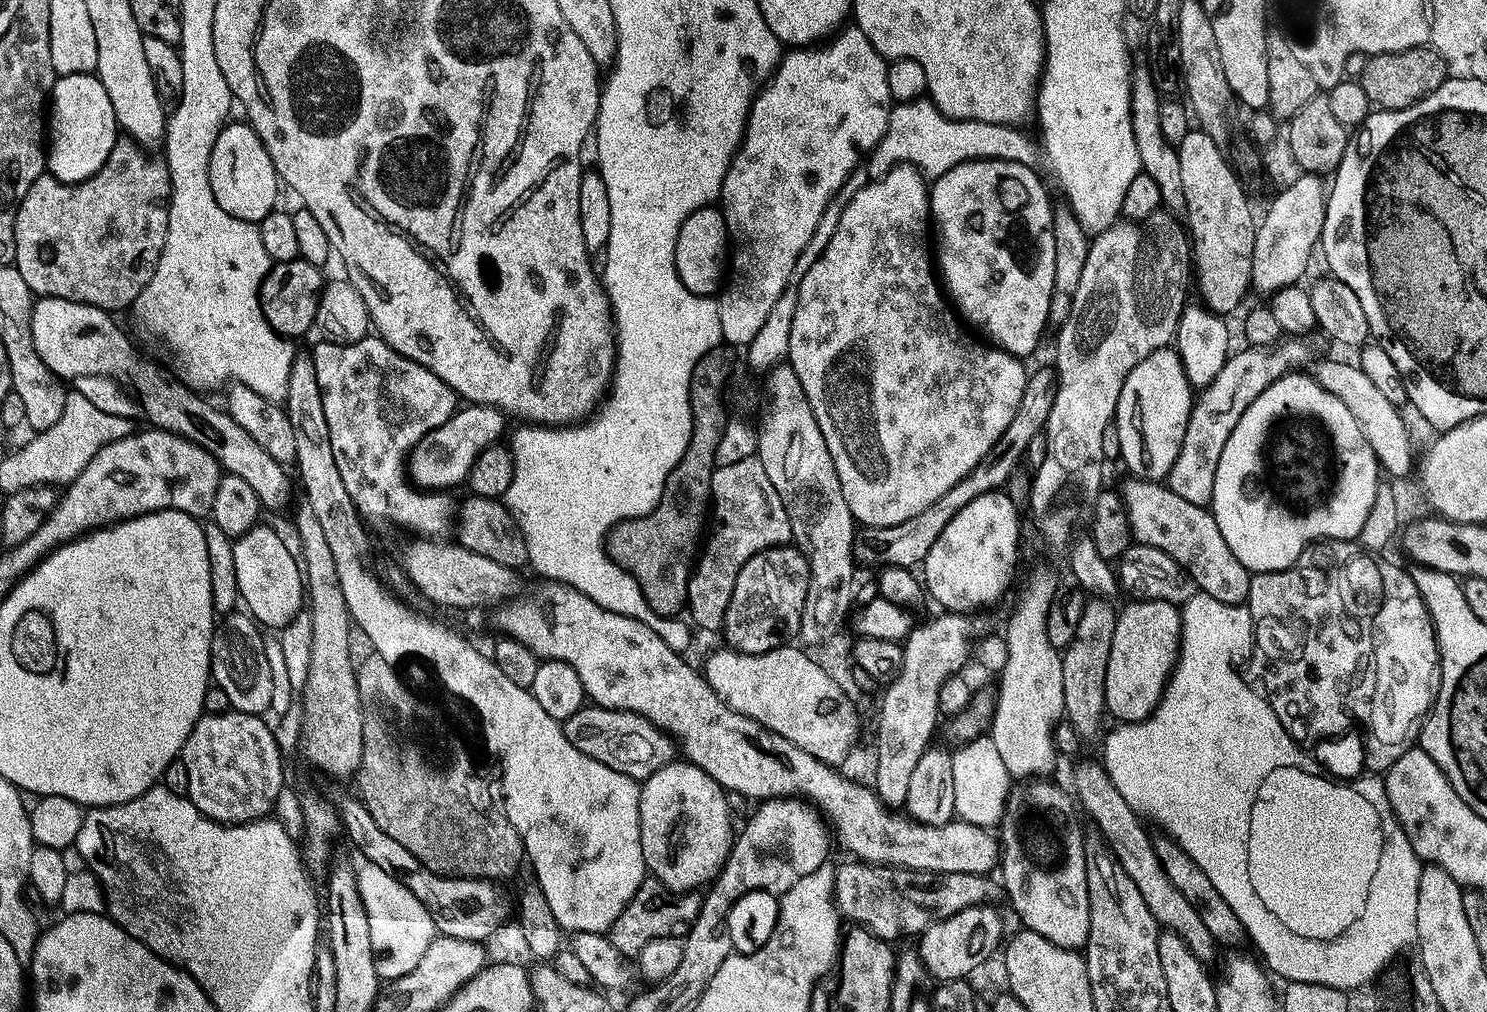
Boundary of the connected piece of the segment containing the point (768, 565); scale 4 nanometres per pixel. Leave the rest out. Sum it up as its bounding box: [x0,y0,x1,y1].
[722,546,809,654]

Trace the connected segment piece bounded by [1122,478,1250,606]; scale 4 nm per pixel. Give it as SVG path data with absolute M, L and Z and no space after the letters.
M1139 478L1130 481L1132 482L1125 486L1124 492L1122 491L1122 500L1133 539L1174 557L1185 567L1185 572L1205 595L1218 598L1228 605L1242 606L1244 587L1248 585L1250 573L1226 546L1211 511L1203 505L1179 498L1163 483Z

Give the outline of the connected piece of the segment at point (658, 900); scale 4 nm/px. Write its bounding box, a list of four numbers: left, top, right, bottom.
[610,878,703,958]

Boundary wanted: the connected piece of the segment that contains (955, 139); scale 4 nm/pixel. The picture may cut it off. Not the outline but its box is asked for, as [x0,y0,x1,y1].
[866,99,1036,180]

